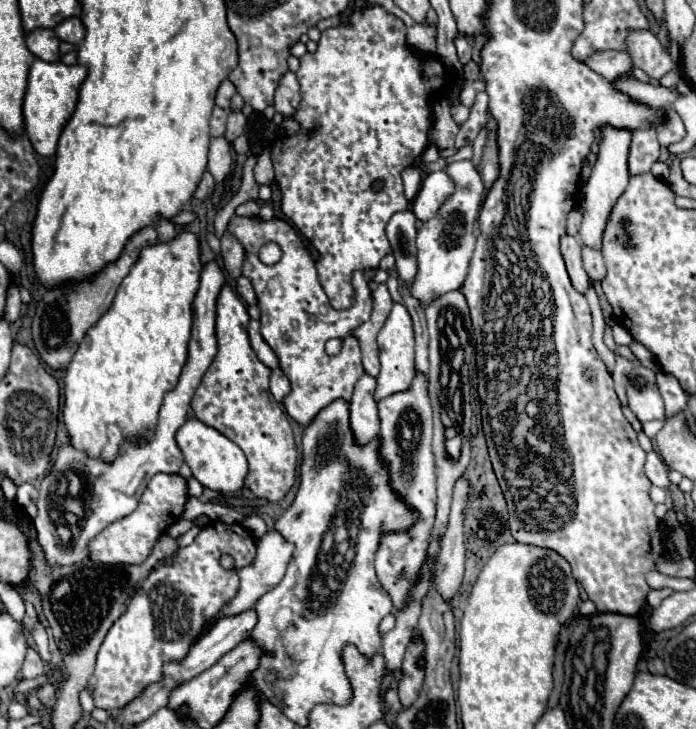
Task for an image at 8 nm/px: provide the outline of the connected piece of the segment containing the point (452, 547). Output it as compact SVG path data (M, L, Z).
M462 477L454 485L454 501L450 511L450 523L448 531L442 539L442 549L436 563L434 573L434 589L442 595L442 599L452 601L454 595L458 595L462 575L464 575L464 527L462 527L462 513L464 503L468 497L468 481Z

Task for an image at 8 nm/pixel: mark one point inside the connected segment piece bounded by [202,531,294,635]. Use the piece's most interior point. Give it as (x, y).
(273, 554)

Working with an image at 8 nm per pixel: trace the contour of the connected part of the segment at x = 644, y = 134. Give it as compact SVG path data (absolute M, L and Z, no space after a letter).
M644 127L642 131L634 131L632 145L630 145L630 157L628 157L628 169L632 175L648 173L650 167L660 157L660 143L656 139L656 127Z

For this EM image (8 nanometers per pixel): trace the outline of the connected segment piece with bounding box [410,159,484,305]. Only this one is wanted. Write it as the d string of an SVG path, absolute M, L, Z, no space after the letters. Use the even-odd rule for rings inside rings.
M470 159L456 161L446 167L446 173L454 181L454 193L446 199L446 203L440 207L436 217L426 221L416 237L418 247L418 275L414 283L410 285L412 295L422 303L428 305L434 297L444 295L448 291L460 289L468 265L474 253L474 221L478 217L482 197L484 197L484 183L480 179L478 169Z

